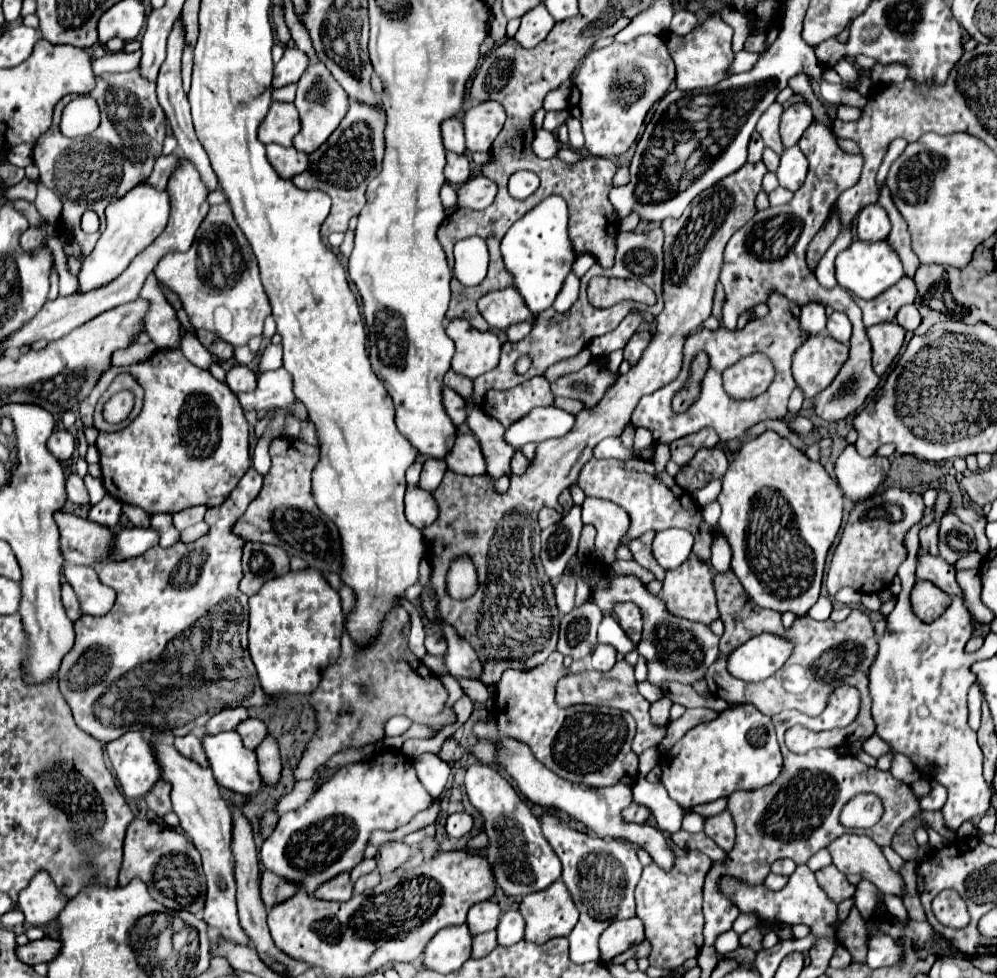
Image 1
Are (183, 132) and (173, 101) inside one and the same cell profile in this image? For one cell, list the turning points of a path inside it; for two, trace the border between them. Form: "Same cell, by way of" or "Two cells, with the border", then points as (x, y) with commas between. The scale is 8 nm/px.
Same cell, by way of (178, 109)

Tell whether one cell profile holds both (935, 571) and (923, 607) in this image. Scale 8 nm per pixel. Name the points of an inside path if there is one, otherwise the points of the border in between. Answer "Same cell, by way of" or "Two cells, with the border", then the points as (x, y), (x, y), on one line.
Two cells, with the border (917, 581), (929, 580), (951, 597)

